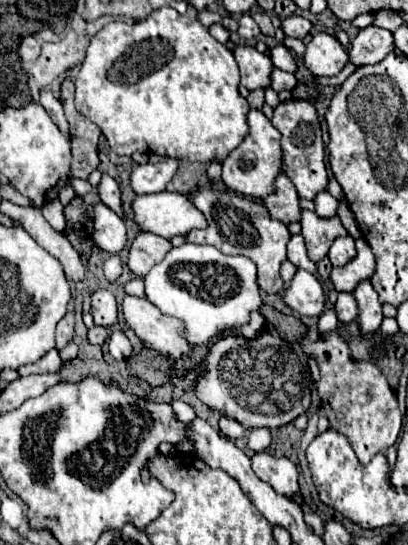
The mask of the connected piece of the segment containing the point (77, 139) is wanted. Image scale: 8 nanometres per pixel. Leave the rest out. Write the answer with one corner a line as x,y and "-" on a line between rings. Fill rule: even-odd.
65,79
61,83
61,97
59,99
63,103
63,111
65,111
65,117
69,121
69,133
71,133
71,153
73,153
71,175
87,179
89,173
95,171
99,165
97,141
101,135
101,129
75,109
73,93
75,93
73,81

